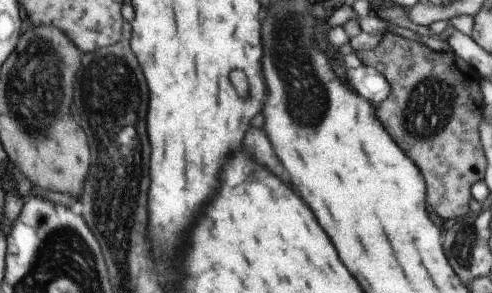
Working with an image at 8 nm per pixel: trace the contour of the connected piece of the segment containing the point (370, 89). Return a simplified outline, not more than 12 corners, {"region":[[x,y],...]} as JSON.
{"region":[[374,68],[346,69],[365,100],[379,106],[390,94],[388,79]]}

